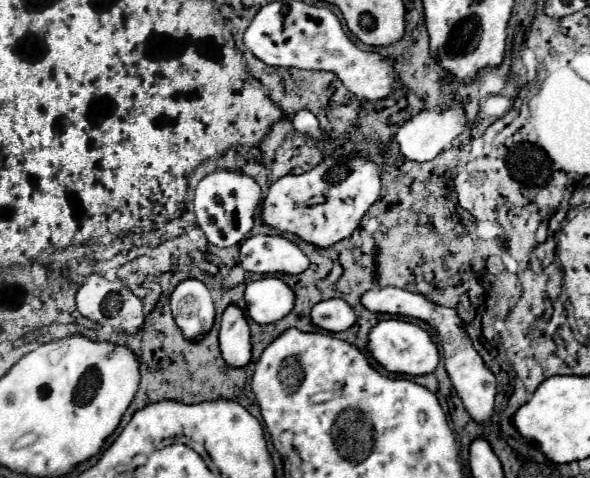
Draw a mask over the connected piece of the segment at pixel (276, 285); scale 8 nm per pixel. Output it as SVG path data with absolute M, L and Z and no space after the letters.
M262 277L248 283L244 299L248 305L246 313L256 323L276 323L294 307L292 289L276 277Z

